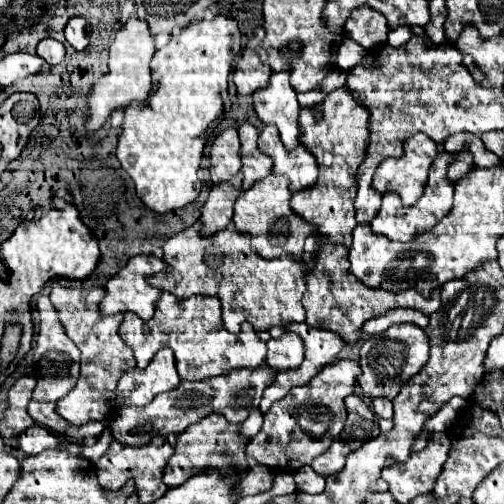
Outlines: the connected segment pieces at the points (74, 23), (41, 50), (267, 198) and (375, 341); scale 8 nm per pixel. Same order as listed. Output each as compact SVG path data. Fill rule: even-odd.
M73 17L65 25L65 39L77 49L83 51L89 45L89 33L87 33L87 21L83 17Z
M43 39L37 45L37 55L43 57L49 65L59 65L65 57L65 47L63 47L63 43L59 43L55 39Z
M274 173L257 181L257 185L243 191L241 197L235 201L233 223L237 225L237 229L241 233L249 233L251 237L267 235L273 243L279 243L289 255L293 255L295 259L301 261L301 249L303 249L305 237L309 233L313 233L313 225L305 225L305 221L301 221L301 217L297 217L297 213L293 213L293 209L289 205L291 191L287 188L289 188L288 180L284 176Z
M415 323L391 325L385 333L367 337L363 341L361 361L359 361L363 373L359 375L357 383L363 389L363 395L369 399L377 399L377 397L395 399L401 385L409 377L419 373L427 359L429 359L429 341L427 341L425 331L419 325L415 325Z

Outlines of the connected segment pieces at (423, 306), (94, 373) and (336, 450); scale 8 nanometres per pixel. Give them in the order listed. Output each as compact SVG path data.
M325 245L325 249L317 253L317 265L313 269L305 265L305 285L305 323L317 329L335 331L349 343L359 339L359 329L367 319L383 315L393 307L411 307L429 315L429 299L419 295L415 289L405 289L401 293L385 293L383 289L369 289L367 285L361 285L361 281L357 281L357 277L349 273L349 249L345 249L345 245Z
M53 281L51 285L51 301L59 311L59 317L67 329L67 335L81 351L81 375L77 379L77 385L69 395L57 401L57 413L65 417L71 425L83 425L91 419L107 421L109 415L117 410L115 391L119 377L123 375L125 369L135 367L133 351L119 337L119 325L121 325L123 313L117 313L111 317L103 315L99 311L99 303L103 295L105 295L105 289L101 285L89 291L83 287L67 287L61 281Z
M339 437L333 441L333 445L321 453L321 457L313 459L313 469L317 473L321 473L323 477L329 477L333 473L339 473L345 465L345 441L341 441Z

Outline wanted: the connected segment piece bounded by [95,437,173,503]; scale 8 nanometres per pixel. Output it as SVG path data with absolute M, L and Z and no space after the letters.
M153 437L153 441L149 441L149 445L145 445L145 447L123 447L117 455L103 455L95 463L97 479L99 479L101 487L111 489L111 491L121 489L127 479L135 479L139 501L141 503L153 503L155 499L163 497L169 489L161 481L161 473L163 473L163 465L167 465L171 455L173 455L173 445L169 445L169 441L165 437Z

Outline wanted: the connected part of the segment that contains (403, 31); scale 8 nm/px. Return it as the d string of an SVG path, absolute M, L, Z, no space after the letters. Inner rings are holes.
M401 25L401 29L391 29L389 31L389 45L391 47L401 47L405 45L411 37L415 37L415 33L411 31L409 25Z

